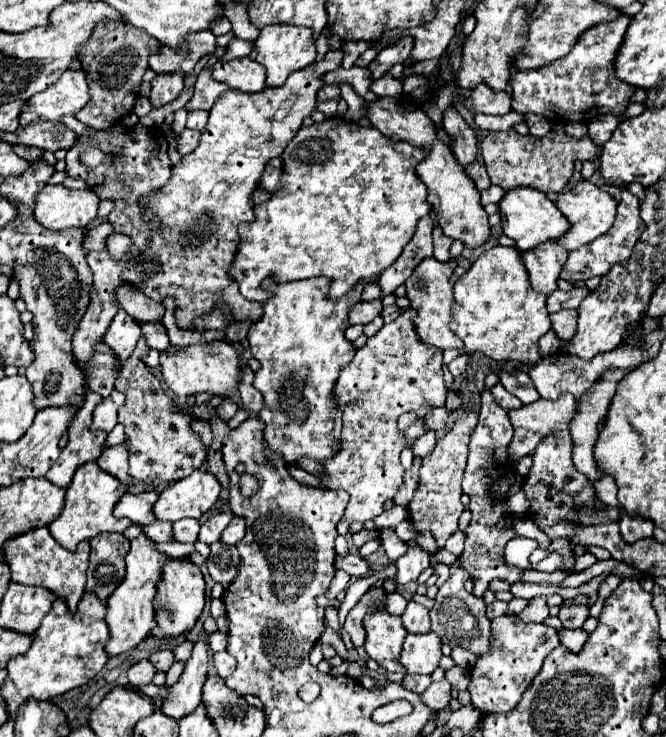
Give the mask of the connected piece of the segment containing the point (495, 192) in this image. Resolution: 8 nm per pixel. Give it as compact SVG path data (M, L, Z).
M491 185L487 191L481 193L481 203L483 205L487 205L487 203L499 203L503 199L503 195L505 195L505 191L501 187Z

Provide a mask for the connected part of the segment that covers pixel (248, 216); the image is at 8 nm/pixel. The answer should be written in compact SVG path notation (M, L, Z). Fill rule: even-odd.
M341 49L329 51L321 61L315 61L301 71L293 71L289 75L289 79L285 81L285 85L281 85L281 87L267 87L263 93L253 93L253 95L233 91L233 89L223 93L221 99L209 111L209 121L201 135L199 147L193 153L185 155L179 165L173 165L171 179L161 191L153 193L151 197L145 197L145 201L141 201L141 205L145 207L147 219L151 215L161 217L163 231L157 233L149 241L149 247L147 247L149 253L145 251L141 255L141 259L131 261L131 269L123 271L123 279L133 283L135 287L139 285L141 291L155 301L161 301L163 297L173 295L177 299L177 307L179 307L175 311L175 317L177 317L177 325L181 329L189 329L197 317L211 313L213 309L217 309L219 303L225 303L233 311L235 319L241 323L255 322L261 317L261 313L263 313L261 303L245 299L239 293L239 285L229 275L233 261L235 261L237 245L241 243L237 225L255 221L251 193L257 189L265 165L273 157L279 157L285 151L285 145L289 145L289 141L293 141L297 129L303 125L303 119L313 115L313 111L317 109L317 91L325 85L321 77L327 71L339 69L341 61L343 61Z

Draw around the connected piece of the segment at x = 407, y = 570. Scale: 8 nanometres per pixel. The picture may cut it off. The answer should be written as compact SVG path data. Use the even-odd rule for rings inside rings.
M407 545L407 553L395 561L397 575L395 581L399 585L415 581L427 567L431 565L431 555L421 545Z

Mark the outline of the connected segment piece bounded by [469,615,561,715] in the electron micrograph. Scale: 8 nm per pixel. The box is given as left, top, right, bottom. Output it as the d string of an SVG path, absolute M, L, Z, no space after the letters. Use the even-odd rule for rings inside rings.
M501 615L491 621L493 641L491 653L481 655L471 669L471 685L469 695L471 703L483 713L507 713L511 711L523 691L531 685L533 677L539 673L545 657L561 643L559 633L543 623L523 623L517 615ZM547 637L547 641L543 639Z

